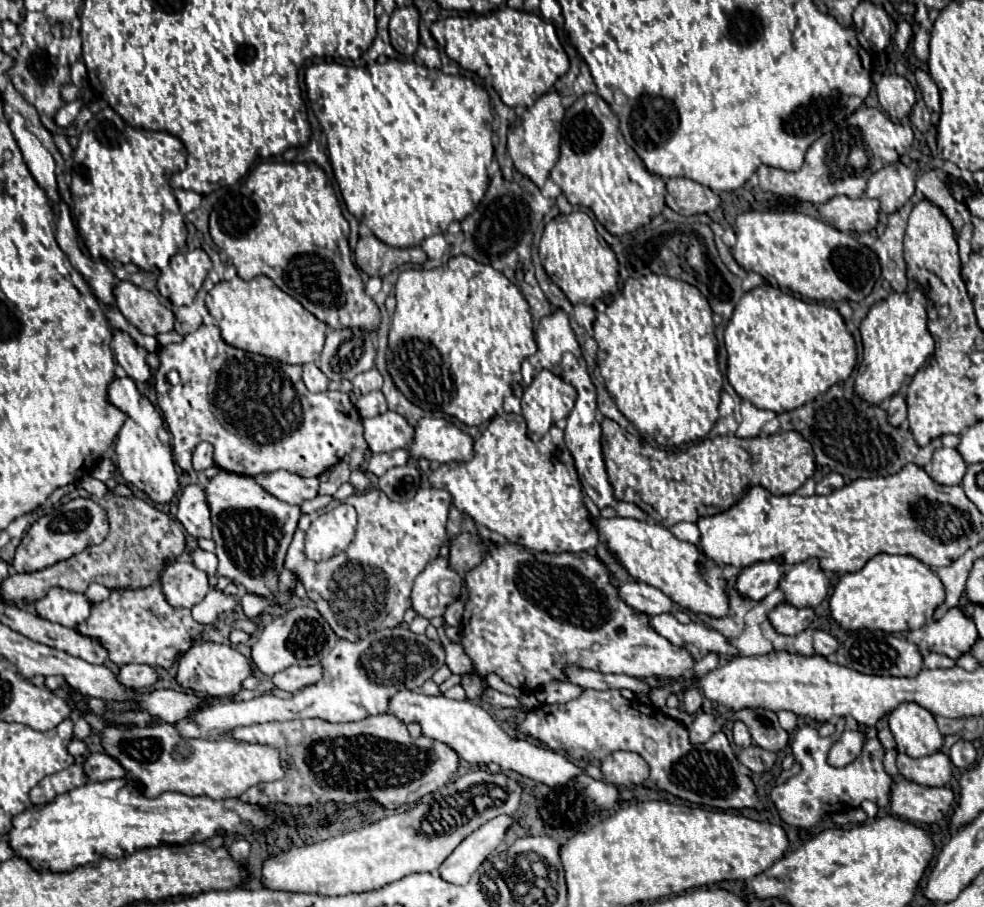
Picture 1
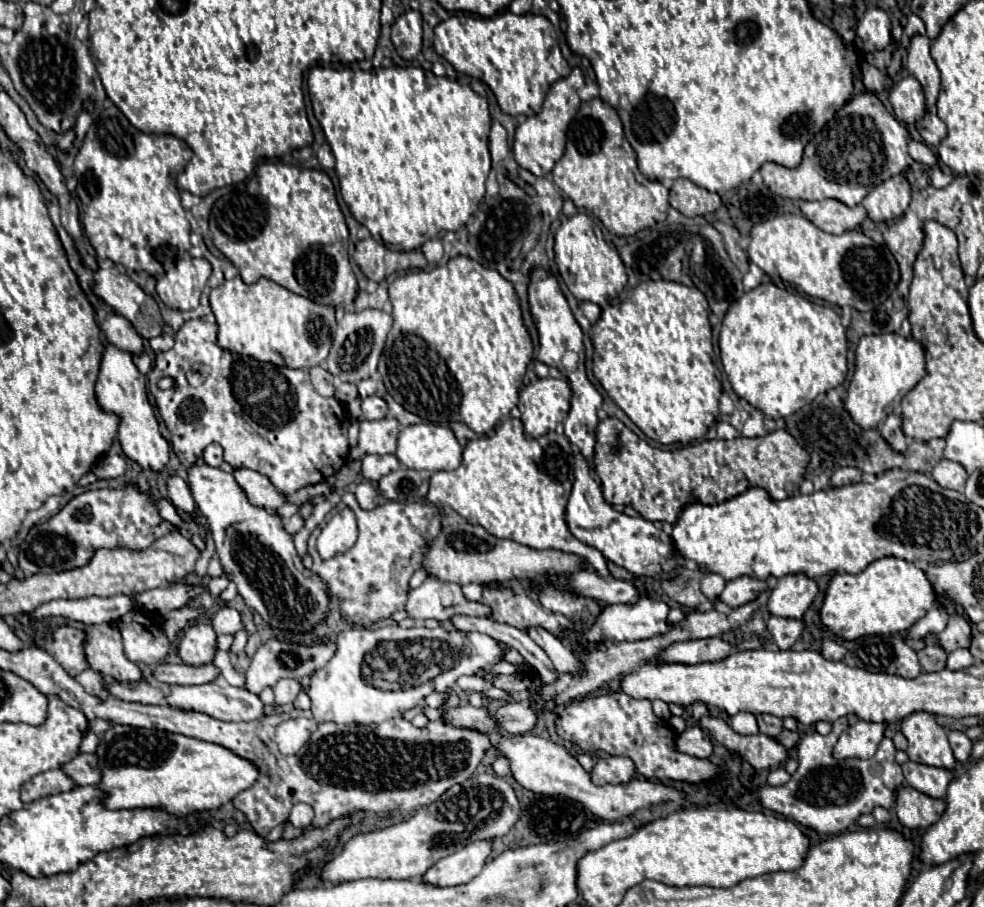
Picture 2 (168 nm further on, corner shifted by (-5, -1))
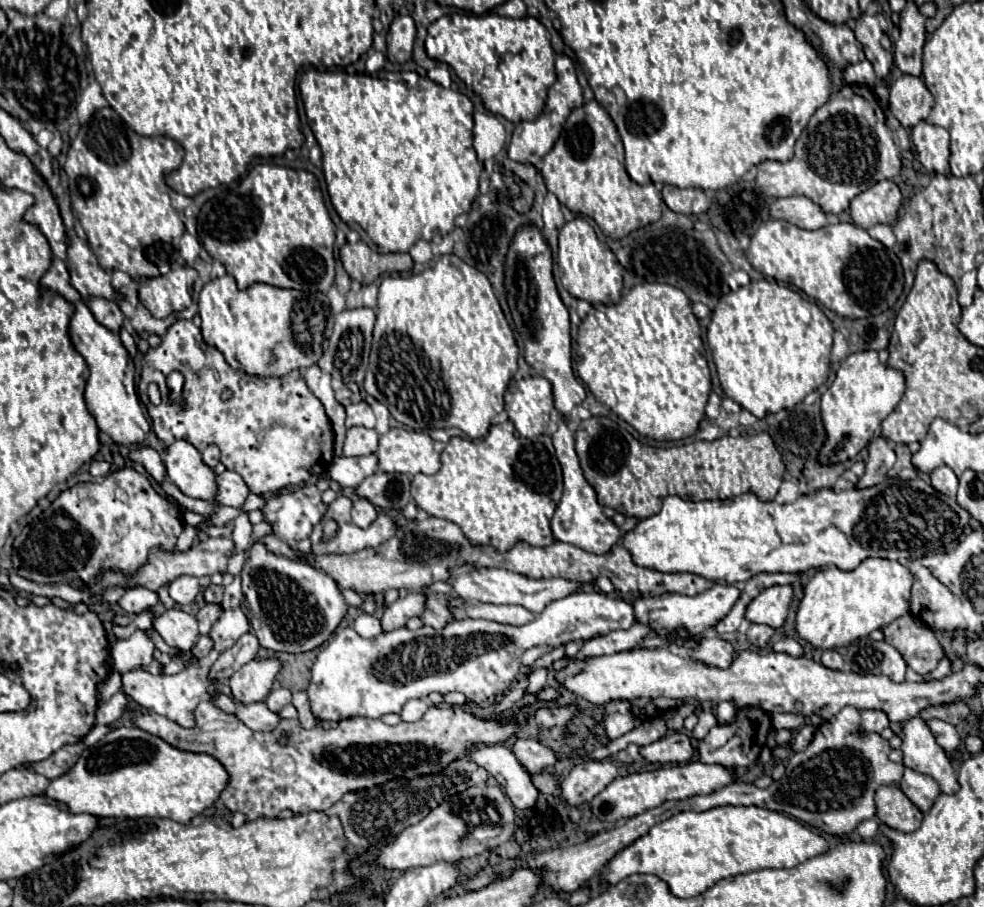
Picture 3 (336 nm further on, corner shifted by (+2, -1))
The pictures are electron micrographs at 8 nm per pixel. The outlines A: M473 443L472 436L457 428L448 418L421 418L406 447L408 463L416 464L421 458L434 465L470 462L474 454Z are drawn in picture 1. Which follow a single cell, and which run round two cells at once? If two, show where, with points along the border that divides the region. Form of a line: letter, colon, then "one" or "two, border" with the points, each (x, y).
A: one

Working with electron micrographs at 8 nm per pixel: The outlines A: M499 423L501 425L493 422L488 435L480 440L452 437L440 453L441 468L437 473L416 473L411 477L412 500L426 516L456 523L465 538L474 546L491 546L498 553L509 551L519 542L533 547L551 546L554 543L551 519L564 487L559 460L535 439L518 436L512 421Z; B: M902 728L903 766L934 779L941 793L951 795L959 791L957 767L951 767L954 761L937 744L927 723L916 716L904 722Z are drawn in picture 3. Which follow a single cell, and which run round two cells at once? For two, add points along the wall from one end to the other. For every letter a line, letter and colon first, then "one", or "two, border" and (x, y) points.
A: one
B: one

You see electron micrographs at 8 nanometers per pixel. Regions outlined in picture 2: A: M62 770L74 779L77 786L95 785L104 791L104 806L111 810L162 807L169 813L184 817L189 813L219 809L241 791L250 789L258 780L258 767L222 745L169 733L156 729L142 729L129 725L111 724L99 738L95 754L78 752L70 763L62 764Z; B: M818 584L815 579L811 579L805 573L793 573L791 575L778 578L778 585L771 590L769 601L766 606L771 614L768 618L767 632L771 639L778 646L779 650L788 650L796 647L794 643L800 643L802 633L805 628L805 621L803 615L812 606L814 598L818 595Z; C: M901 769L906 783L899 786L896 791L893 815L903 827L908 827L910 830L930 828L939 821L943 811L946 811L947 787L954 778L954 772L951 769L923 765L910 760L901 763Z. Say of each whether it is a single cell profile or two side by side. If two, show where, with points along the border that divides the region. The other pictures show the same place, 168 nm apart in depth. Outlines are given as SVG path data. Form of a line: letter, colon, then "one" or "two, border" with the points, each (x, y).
A: two, border (95, 754), (98, 769), (101, 772), (101, 780), (96, 785)
B: two, border (771, 615), (787, 618), (802, 620)
C: two, border (906, 782), (909, 786), (913, 786), (929, 796), (944, 798)

